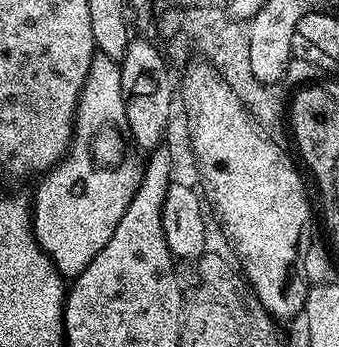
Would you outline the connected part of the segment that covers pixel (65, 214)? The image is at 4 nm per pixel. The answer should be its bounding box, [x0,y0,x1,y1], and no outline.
[33,54,141,278]

